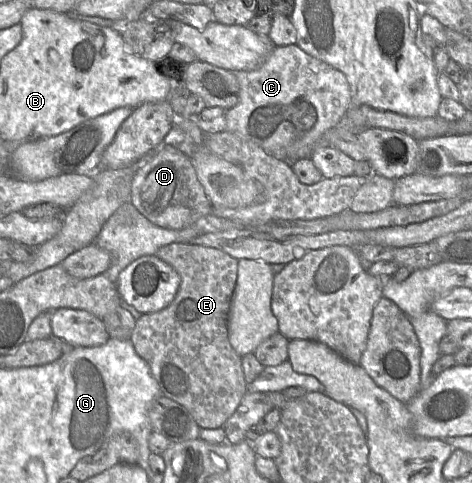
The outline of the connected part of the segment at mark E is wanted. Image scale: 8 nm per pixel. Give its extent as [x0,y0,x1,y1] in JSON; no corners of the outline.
[131,243,247,428]

